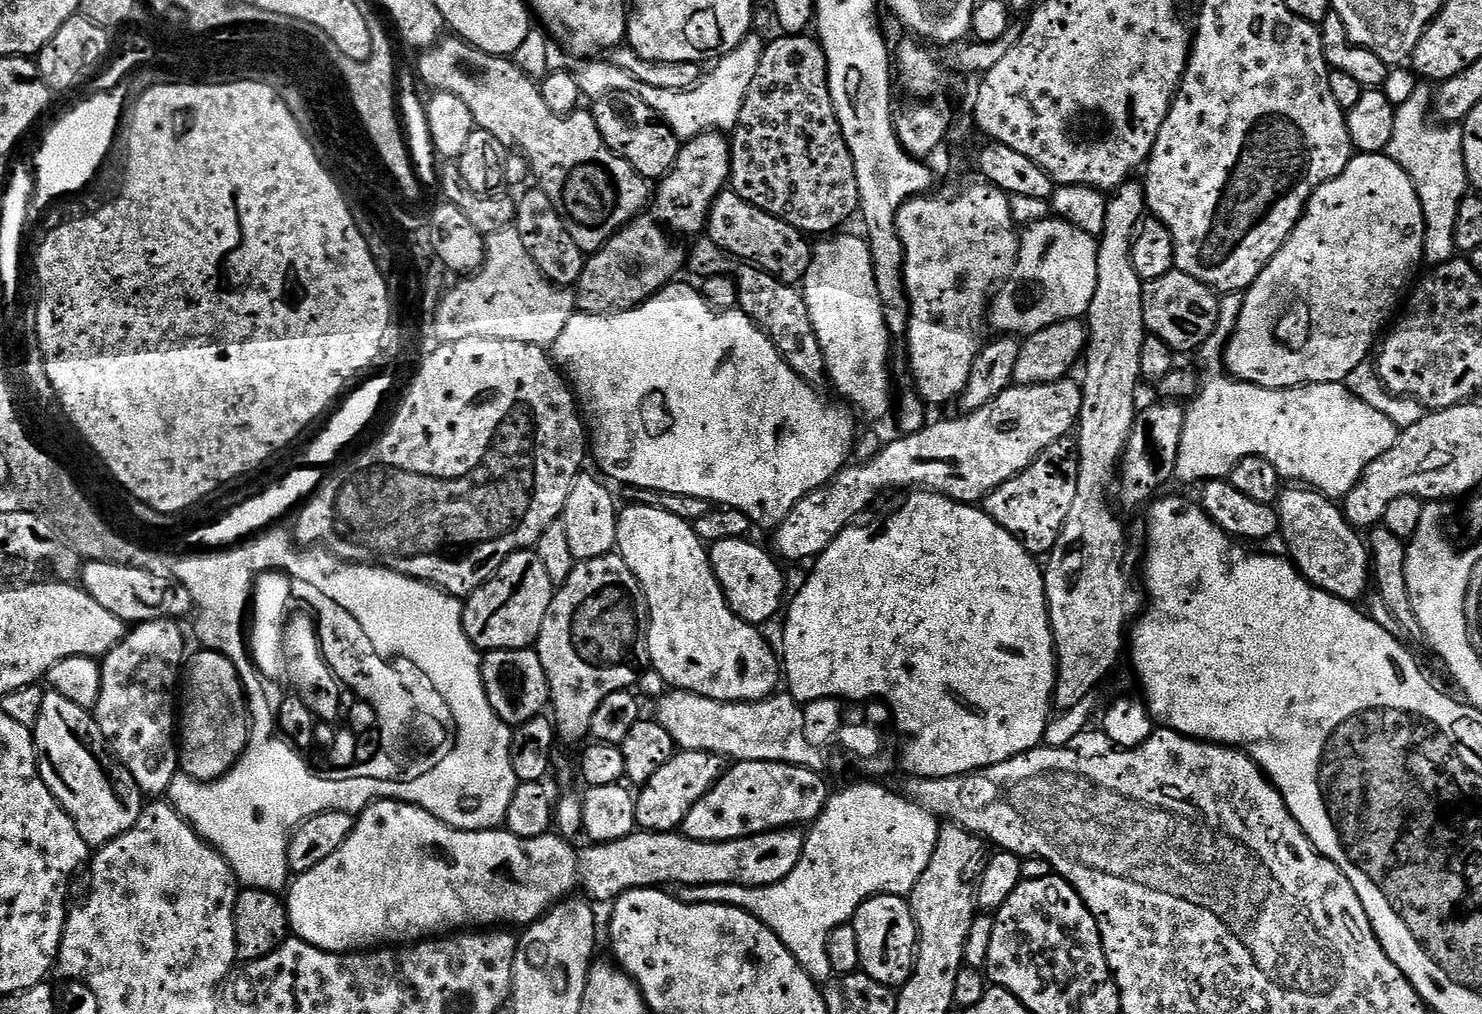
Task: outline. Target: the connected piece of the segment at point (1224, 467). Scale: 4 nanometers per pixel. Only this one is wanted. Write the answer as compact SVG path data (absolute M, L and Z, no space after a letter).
M1231 375L1216 376L1203 381L1196 395L1191 397L1184 414L1182 442L1178 450L1175 479L1223 480L1231 477L1234 466L1242 458L1265 456L1274 462L1281 477L1288 482L1311 486L1325 496L1343 498L1360 481L1360 476L1390 446L1394 446L1398 429L1394 422L1355 396L1344 384L1303 384L1301 388L1263 388L1248 384Z

